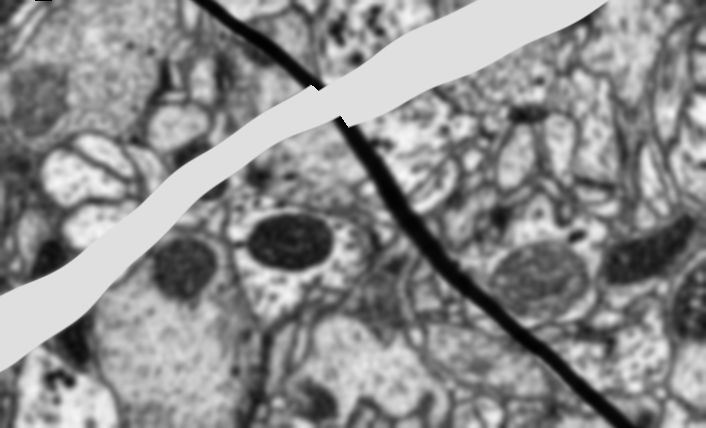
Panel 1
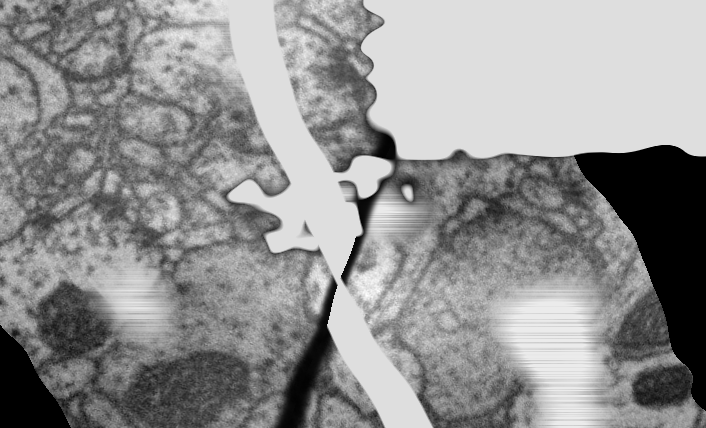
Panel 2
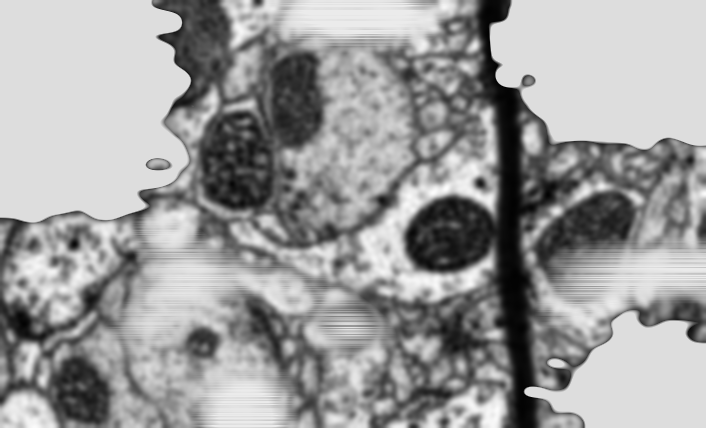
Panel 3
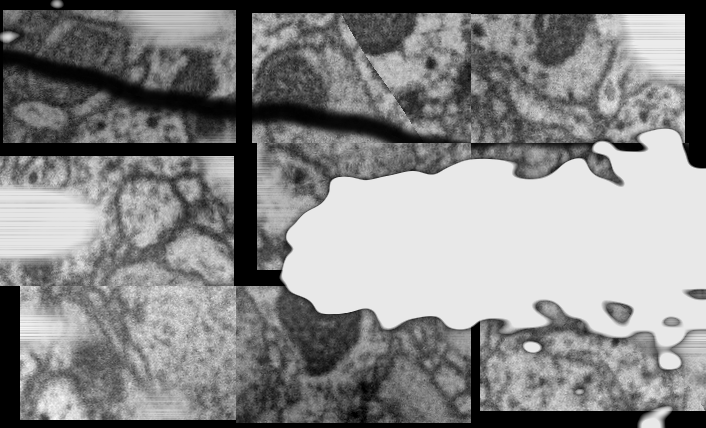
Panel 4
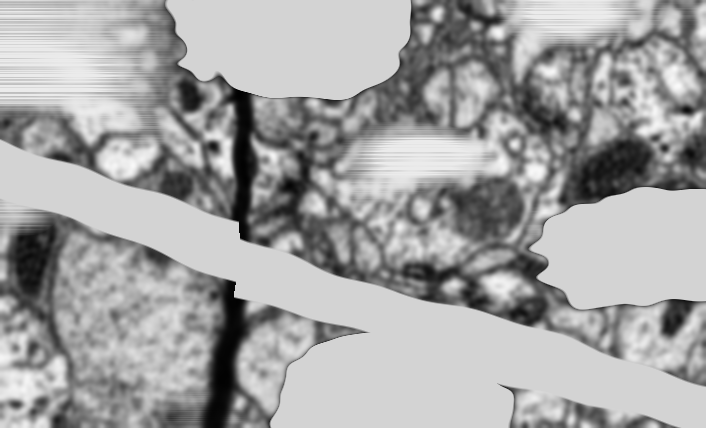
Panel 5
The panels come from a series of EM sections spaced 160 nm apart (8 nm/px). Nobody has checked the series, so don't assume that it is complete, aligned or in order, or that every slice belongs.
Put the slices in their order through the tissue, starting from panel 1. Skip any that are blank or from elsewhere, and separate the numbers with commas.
1, 5, 2, 4, 3

